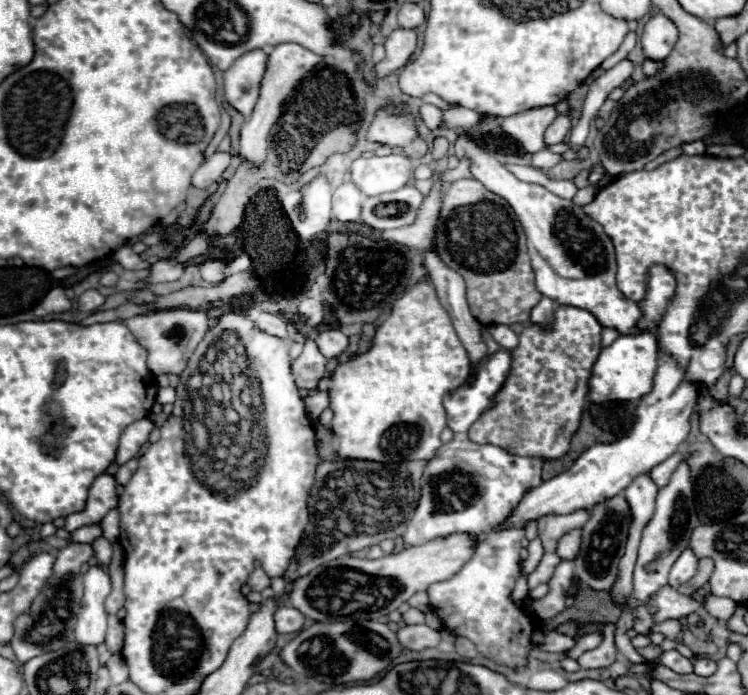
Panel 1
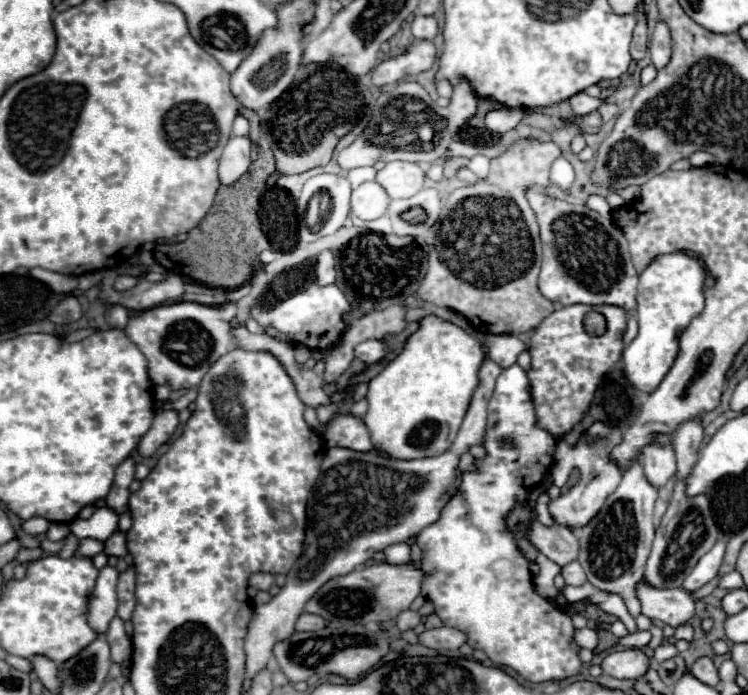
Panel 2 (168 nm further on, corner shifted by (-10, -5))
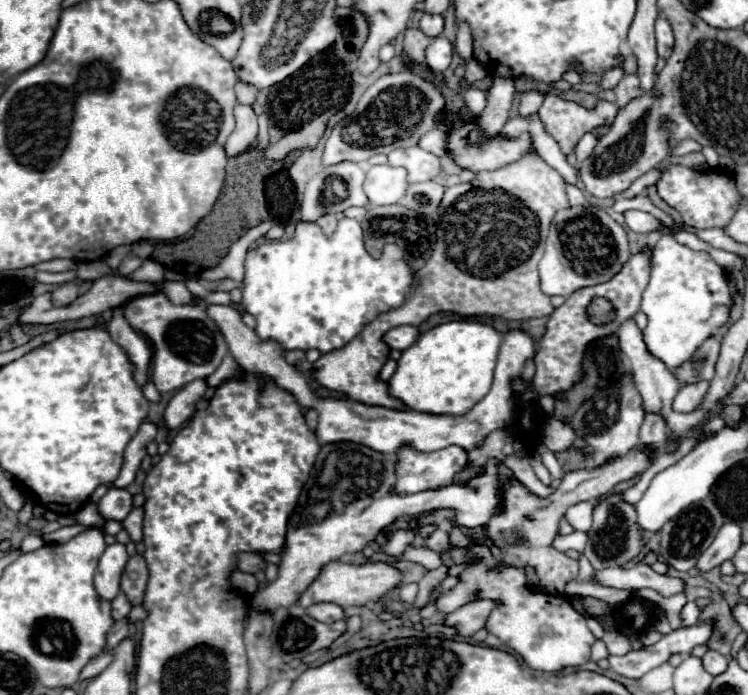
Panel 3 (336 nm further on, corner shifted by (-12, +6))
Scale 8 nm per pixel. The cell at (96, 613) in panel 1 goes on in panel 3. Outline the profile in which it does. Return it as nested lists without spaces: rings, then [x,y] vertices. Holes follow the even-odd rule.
[[[110,544],[104,554],[100,556],[98,570],[94,576],[96,592],[102,600],[112,602],[120,592],[120,576],[124,572],[124,566],[128,562],[128,554],[124,544]]]

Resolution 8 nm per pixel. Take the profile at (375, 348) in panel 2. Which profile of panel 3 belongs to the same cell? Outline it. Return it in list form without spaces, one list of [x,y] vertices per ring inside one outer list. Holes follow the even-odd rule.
[[[398,326],[398,328],[392,328],[384,334],[384,344],[388,348],[394,348],[394,350],[404,350],[416,338],[418,338],[418,328],[416,326]]]

